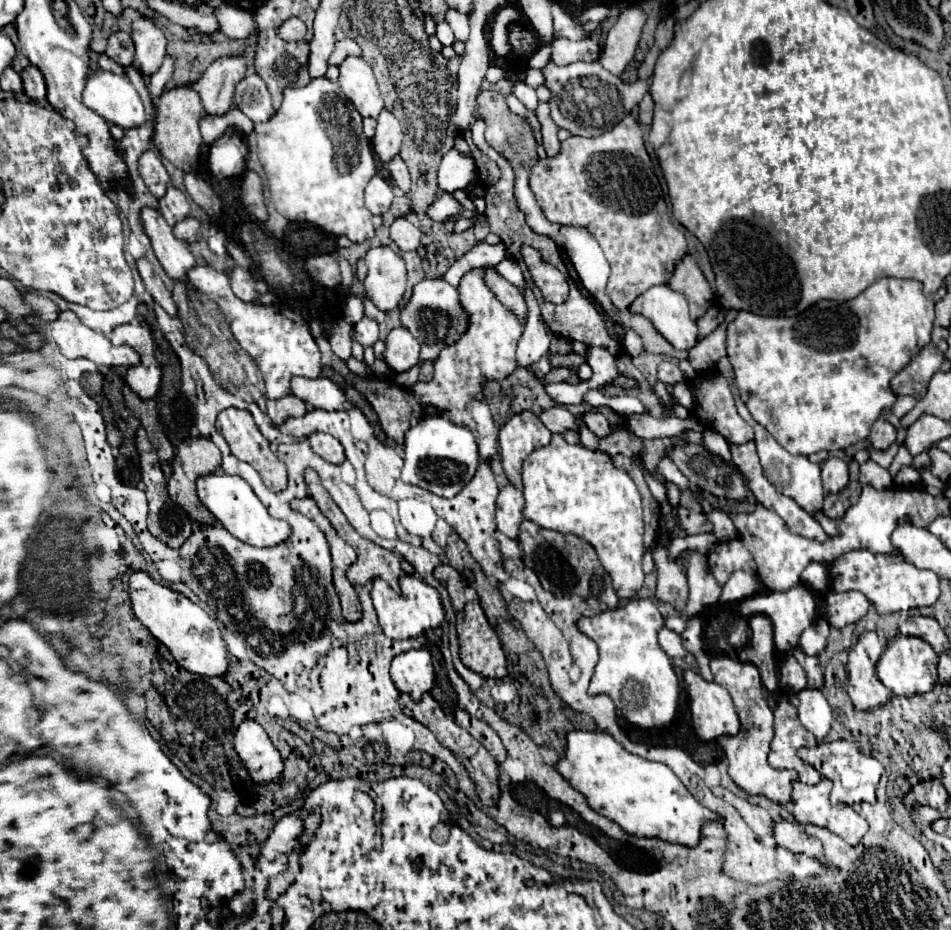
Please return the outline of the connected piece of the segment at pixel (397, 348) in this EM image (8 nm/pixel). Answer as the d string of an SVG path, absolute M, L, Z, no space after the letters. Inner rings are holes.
M394 328L388 334L384 360L394 374L406 372L420 360L420 344L406 328Z

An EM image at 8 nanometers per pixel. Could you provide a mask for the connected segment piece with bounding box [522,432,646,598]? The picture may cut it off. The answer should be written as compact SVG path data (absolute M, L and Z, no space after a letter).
M554 432L548 446L532 452L524 460L522 480L524 480L524 498L526 498L524 518L536 522L542 528L550 528L564 534L576 534L586 542L590 542L598 552L600 564L610 574L616 594L620 598L634 598L636 592L642 588L642 580L644 580L644 572L640 564L646 550L642 544L642 534L644 534L642 502L632 478L624 470L618 470L610 462L608 454L600 450L588 450L582 444L572 446L564 440L564 434Z

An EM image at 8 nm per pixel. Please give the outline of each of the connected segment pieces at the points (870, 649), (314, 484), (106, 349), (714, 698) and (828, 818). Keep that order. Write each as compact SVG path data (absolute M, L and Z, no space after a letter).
M864 632L848 658L848 696L856 710L874 710L884 706L894 694L878 680L876 664L884 648L876 632Z
M306 470L304 472L304 478L306 478L306 484L308 484L308 494L316 500L316 504L318 504L318 508L322 510L322 514L330 520L330 524L334 526L334 530L338 532L338 536L348 544L348 546L352 546L354 548L354 552L356 552L356 556L358 556L358 560L356 560L356 564L352 564L352 568L348 570L348 580L354 584L354 586L364 586L364 584L368 584L368 582L372 582L374 578L386 578L388 582L390 582L390 586L398 592L398 580L400 580L400 574L402 574L402 568L400 568L400 560L390 552L390 550L384 550L384 548L380 548L380 546L376 546L374 542L370 542L370 540L364 540L350 524L348 524L348 520L346 520L346 516L342 514L342 510L338 508L338 504L330 498L330 494L326 492L326 488L322 486L322 482L320 482L320 476L314 472L314 470Z
M60 312L58 320L48 324L48 336L58 344L60 352L66 358L88 358L96 366L124 366L124 368L130 368L130 366L140 364L140 356L130 346L114 346L104 334L94 332L88 326L84 326L74 312Z
M692 670L684 672L684 682L690 696L692 724L702 740L710 742L718 736L736 736L740 732L740 720L726 688L706 682Z
M822 778L818 784L814 786L808 786L808 784L802 784L800 780L796 780L796 784L792 784L794 790L792 790L792 804L794 804L794 818L796 822L800 824L814 824L814 826L822 826L822 828L828 828L832 830L834 834L846 838L852 846L856 842L860 842L860 838L868 832L868 822L858 816L854 812L852 806L844 806L844 804L838 804L838 806L832 806L830 800L828 800L828 794L830 794L830 788L832 788L832 782Z

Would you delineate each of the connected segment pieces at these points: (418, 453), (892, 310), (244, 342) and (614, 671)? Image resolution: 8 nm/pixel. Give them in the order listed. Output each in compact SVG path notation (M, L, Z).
M442 416L436 418L422 418L420 424L412 426L406 432L404 442L404 468L402 480L406 484L420 486L436 496L454 498L476 474L478 470L478 444L474 434L466 426L456 426L444 420Z
M880 278L874 284L870 284L864 292L860 292L856 298L846 300L846 302L832 302L832 300L822 300L814 306L810 306L806 312L792 316L792 318L766 318L766 316L756 316L752 312L738 312L736 318L728 324L728 358L736 374L736 384L740 390L740 396L744 396L744 404L750 410L752 418L762 424L778 444L782 444L790 454L802 454L808 456L818 450L844 450L846 446L852 446L860 440L866 440L870 434L872 424L876 422L878 414L882 408L890 408L896 400L894 392L890 390L890 378L904 368L912 358L918 356L920 348L928 344L930 332L932 332L932 322L934 322L934 300L924 296L922 292L922 282L918 280L898 280L898 278Z
M194 266L188 270L188 284L206 292L224 312L226 322L232 328L238 344L256 360L266 382L266 398L278 400L290 394L290 380L294 376L318 378L322 372L320 350L310 334L308 322L287 306L262 306L254 302L242 302L228 288L228 276L212 266Z
M634 598L626 606L604 610L592 618L580 618L578 622L580 632L592 638L600 650L588 694L610 696L622 718L644 730L668 726L678 706L678 676L674 674L670 658L658 644L662 626L664 618L656 602L642 598Z

